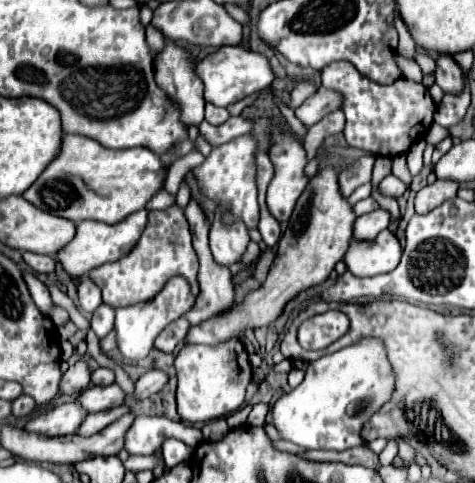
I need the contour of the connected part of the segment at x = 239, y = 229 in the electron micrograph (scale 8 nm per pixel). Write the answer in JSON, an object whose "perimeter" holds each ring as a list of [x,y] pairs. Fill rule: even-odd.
{"perimeter":[[[218,210],[214,214],[214,222],[210,228],[210,250],[218,264],[230,266],[236,264],[246,250],[246,244],[250,242],[246,226],[242,222],[234,222],[234,226],[222,226],[218,222]]]}

